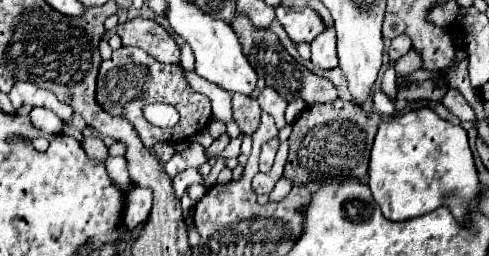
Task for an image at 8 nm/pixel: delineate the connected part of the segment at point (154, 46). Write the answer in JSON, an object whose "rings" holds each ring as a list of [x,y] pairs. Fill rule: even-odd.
{"rings":[[[135,17],[117,25],[117,35],[121,37],[123,45],[137,45],[145,49],[151,57],[163,63],[177,63],[181,55],[179,43],[167,33],[163,25],[153,19]],[[165,53],[165,57],[161,57]]]}

